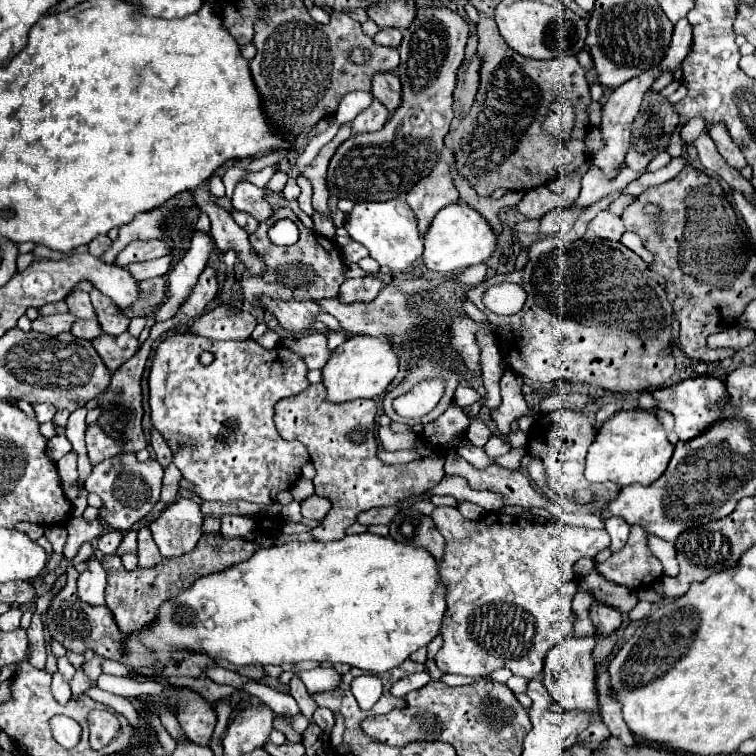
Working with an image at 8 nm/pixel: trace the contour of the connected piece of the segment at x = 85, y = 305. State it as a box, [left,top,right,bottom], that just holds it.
[65,288,95,318]

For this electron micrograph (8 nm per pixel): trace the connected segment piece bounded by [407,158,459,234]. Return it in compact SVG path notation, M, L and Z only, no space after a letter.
M439 158L433 166L433 170L421 178L409 192L407 192L407 204L413 208L419 220L421 234L429 228L433 216L447 204L453 204L459 200L459 192L453 184L453 176L449 170L449 164Z

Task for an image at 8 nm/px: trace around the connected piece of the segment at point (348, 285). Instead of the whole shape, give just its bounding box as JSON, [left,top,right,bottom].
[339,276,383,304]

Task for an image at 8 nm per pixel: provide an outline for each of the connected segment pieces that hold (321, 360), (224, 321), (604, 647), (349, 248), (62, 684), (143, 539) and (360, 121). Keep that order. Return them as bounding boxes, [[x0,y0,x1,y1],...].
[[281,334,331,370],[189,306,257,340],[593,638,613,664],[341,240,369,262],[51,671,72,704],[137,526,161,568],[351,100,387,134]]

